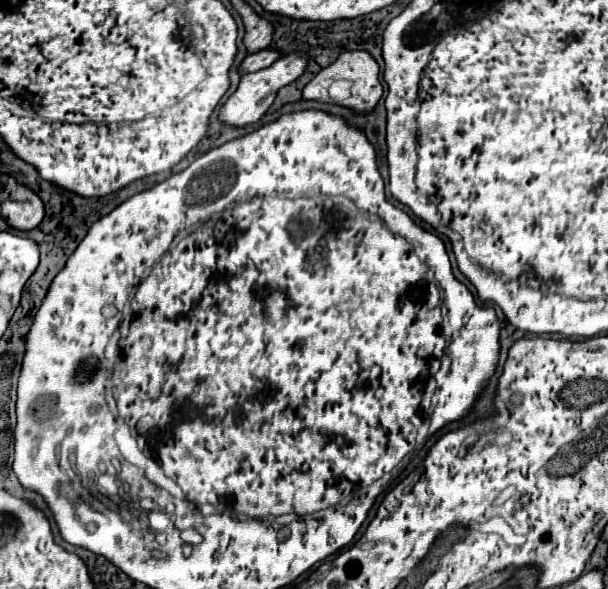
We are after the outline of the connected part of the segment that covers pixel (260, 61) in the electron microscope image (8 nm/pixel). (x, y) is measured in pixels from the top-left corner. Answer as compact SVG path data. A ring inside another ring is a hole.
M264 49L264 51L258 51L258 53L248 55L248 57L240 63L238 69L240 69L242 75L246 75L246 73L254 73L254 71L260 71L260 69L270 67L278 57L280 57L278 51L274 51L274 49Z

